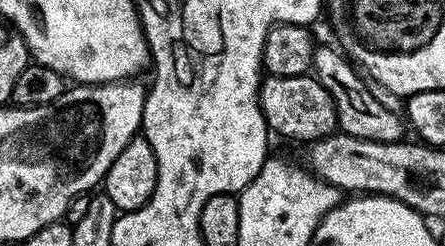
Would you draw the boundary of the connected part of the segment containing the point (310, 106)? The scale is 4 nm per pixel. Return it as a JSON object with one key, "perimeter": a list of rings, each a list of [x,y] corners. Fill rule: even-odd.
{"perimeter":[[[315,76],[262,78],[259,86],[259,107],[267,121],[267,128],[272,134],[280,133],[291,141],[310,143],[322,137],[330,137],[337,129],[337,111],[335,101],[321,87]]]}

